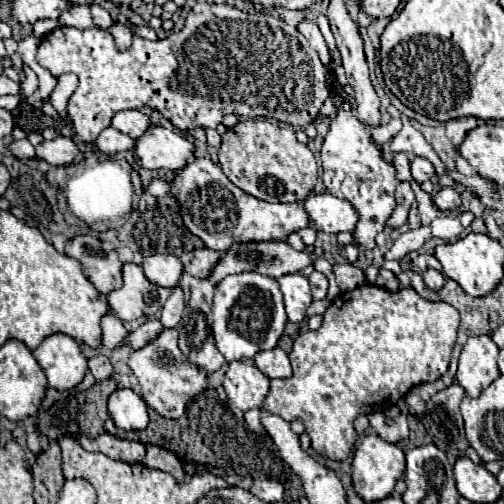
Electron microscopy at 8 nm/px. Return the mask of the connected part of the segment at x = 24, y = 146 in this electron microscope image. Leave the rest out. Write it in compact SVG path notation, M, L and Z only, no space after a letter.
M23 138L23 140L13 140L13 142L7 146L7 150L9 150L15 158L19 158L19 160L29 160L29 158L35 156L35 148L31 146L31 142L29 142L27 138Z

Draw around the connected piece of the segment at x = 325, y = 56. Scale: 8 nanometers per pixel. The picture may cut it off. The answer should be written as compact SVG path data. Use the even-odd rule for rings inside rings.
M303 18L297 28L299 28L299 32L309 40L311 48L317 50L317 54L319 54L323 66L329 68L329 66L331 66L331 62L329 62L329 60L331 60L331 54L329 54L329 48L327 48L327 44L325 44L325 40L323 40L323 34L321 34L319 26L317 26L315 22L311 22L309 18Z

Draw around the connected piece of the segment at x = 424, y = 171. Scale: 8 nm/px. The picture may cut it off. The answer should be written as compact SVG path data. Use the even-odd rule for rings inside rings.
M413 158L411 160L411 174L413 174L415 182L419 182L419 184L435 178L435 170L433 170L431 162L425 160L425 158Z

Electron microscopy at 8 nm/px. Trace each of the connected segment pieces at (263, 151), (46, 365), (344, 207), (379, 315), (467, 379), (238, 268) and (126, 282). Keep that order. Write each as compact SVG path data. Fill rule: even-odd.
M267 118L241 120L229 128L219 148L219 166L237 188L265 202L303 202L317 182L317 160L295 138L295 128Z
M51 334L51 336L47 336L39 344L39 348L33 350L33 356L41 364L49 386L53 386L57 390L71 390L85 378L87 358L81 352L81 344L77 340L73 340L71 336L67 336L67 334Z
M327 192L309 196L303 206L309 212L311 224L323 232L353 232L359 222L359 212L351 206L351 202L339 200Z
M367 284L367 286L361 286L361 288L355 288L353 292L345 292L345 294L339 294L333 304L327 308L327 312L323 314L323 326L315 332L305 332L305 334L299 334L293 342L293 350L289 352L289 360L291 360L291 366L293 366L293 376L291 378L285 378L285 380L271 380L271 390L265 398L265 408L273 414L279 414L283 416L285 420L295 420L295 418L301 418L305 422L305 428L307 428L307 434L311 436L311 446L313 450L317 450L321 456L327 456L331 460L345 460L349 454L351 454L351 448L357 440L357 432L353 430L353 420L359 416L359 414L371 414L371 412L385 412L389 410L391 406L395 406L413 386L419 386L419 384L425 384L425 382L435 382L439 380L447 368L449 368L449 356L451 356L451 350L455 346L455 340L457 340L457 328L459 328L459 312L445 304L445 302L427 302L423 300L413 288L405 288L405 290L397 290L397 292L389 292L385 288L379 288L379 286L373 286L373 284Z
M489 334L471 336L465 342L455 378L465 388L467 396L479 396L481 390L485 390L499 376L497 356L499 346Z
M247 242L247 244L235 244L235 246L231 246L231 248L223 254L223 258L219 260L219 264L215 266L215 270L213 270L213 274L209 276L209 280L211 280L213 284L219 284L227 274L249 272L249 270L255 270L255 272L265 274L265 276L279 278L279 276L283 276L283 274L299 272L299 270L307 268L309 264L311 264L309 254L293 250L287 242Z
M127 262L123 264L123 286L107 294L109 310L123 322L137 318L151 318L167 300L167 288L155 286L143 274L143 268Z

